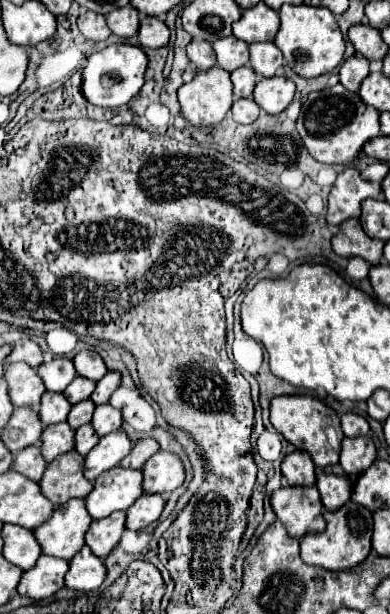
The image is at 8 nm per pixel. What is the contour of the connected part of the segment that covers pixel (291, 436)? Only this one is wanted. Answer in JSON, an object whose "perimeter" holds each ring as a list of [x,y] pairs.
{"perimeter":[[[277,396],[271,400],[271,424],[297,450],[309,452],[317,466],[329,466],[339,462],[341,440],[343,440],[341,422],[335,410],[327,408],[323,402],[311,396]]]}

